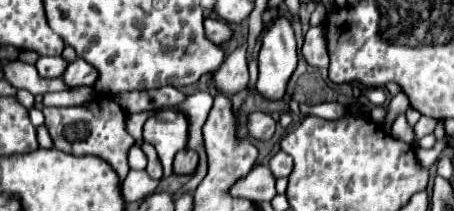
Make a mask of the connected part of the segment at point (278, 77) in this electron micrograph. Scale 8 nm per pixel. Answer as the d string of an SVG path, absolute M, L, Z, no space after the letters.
M278 17L264 33L260 47L260 75L256 85L260 95L270 101L282 99L286 95L286 87L296 69L296 63L298 47L292 25L284 17Z

